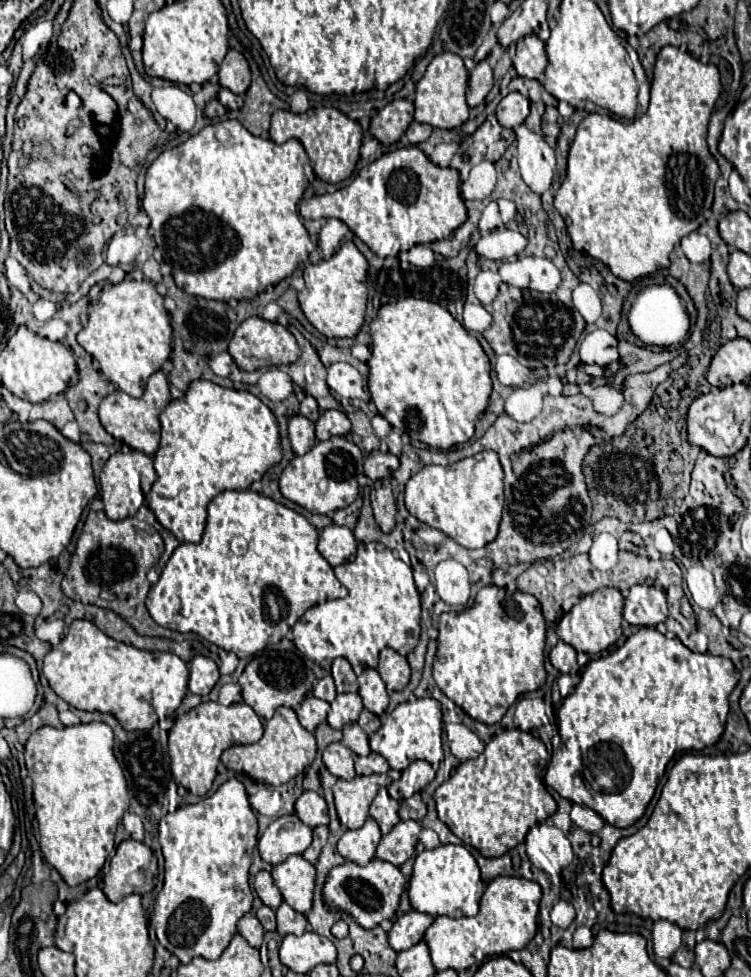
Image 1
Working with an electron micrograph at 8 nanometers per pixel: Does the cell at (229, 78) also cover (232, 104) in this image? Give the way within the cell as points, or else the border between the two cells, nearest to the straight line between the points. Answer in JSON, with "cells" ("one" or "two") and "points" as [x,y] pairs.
{"cells":"two","points":[[222,87],[226,88],[227,90],[230,90],[231,92],[233,92],[233,94],[236,94],[240,98]]}

